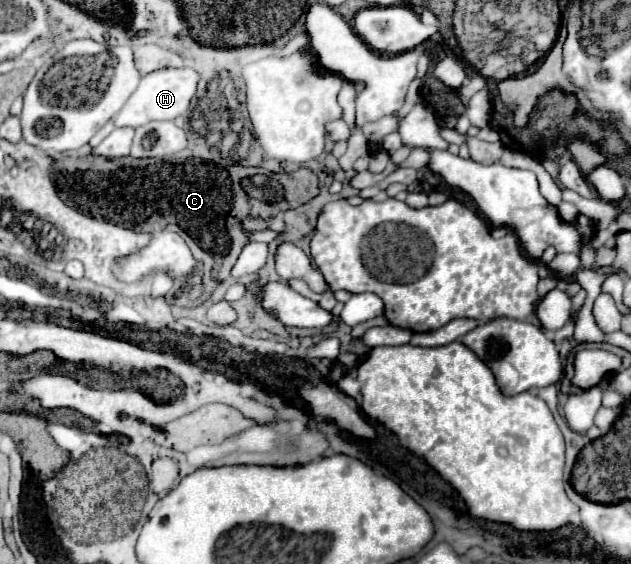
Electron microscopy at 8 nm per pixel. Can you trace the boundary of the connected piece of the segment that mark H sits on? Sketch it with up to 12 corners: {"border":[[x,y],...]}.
{"border":[[191,68],[145,74],[115,126],[188,125],[199,76]]}

